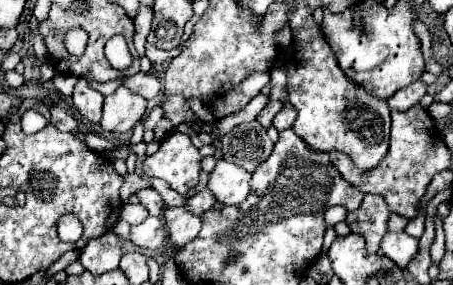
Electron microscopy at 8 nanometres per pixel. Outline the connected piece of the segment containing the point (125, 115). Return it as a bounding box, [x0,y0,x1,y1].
[101,86,147,134]

